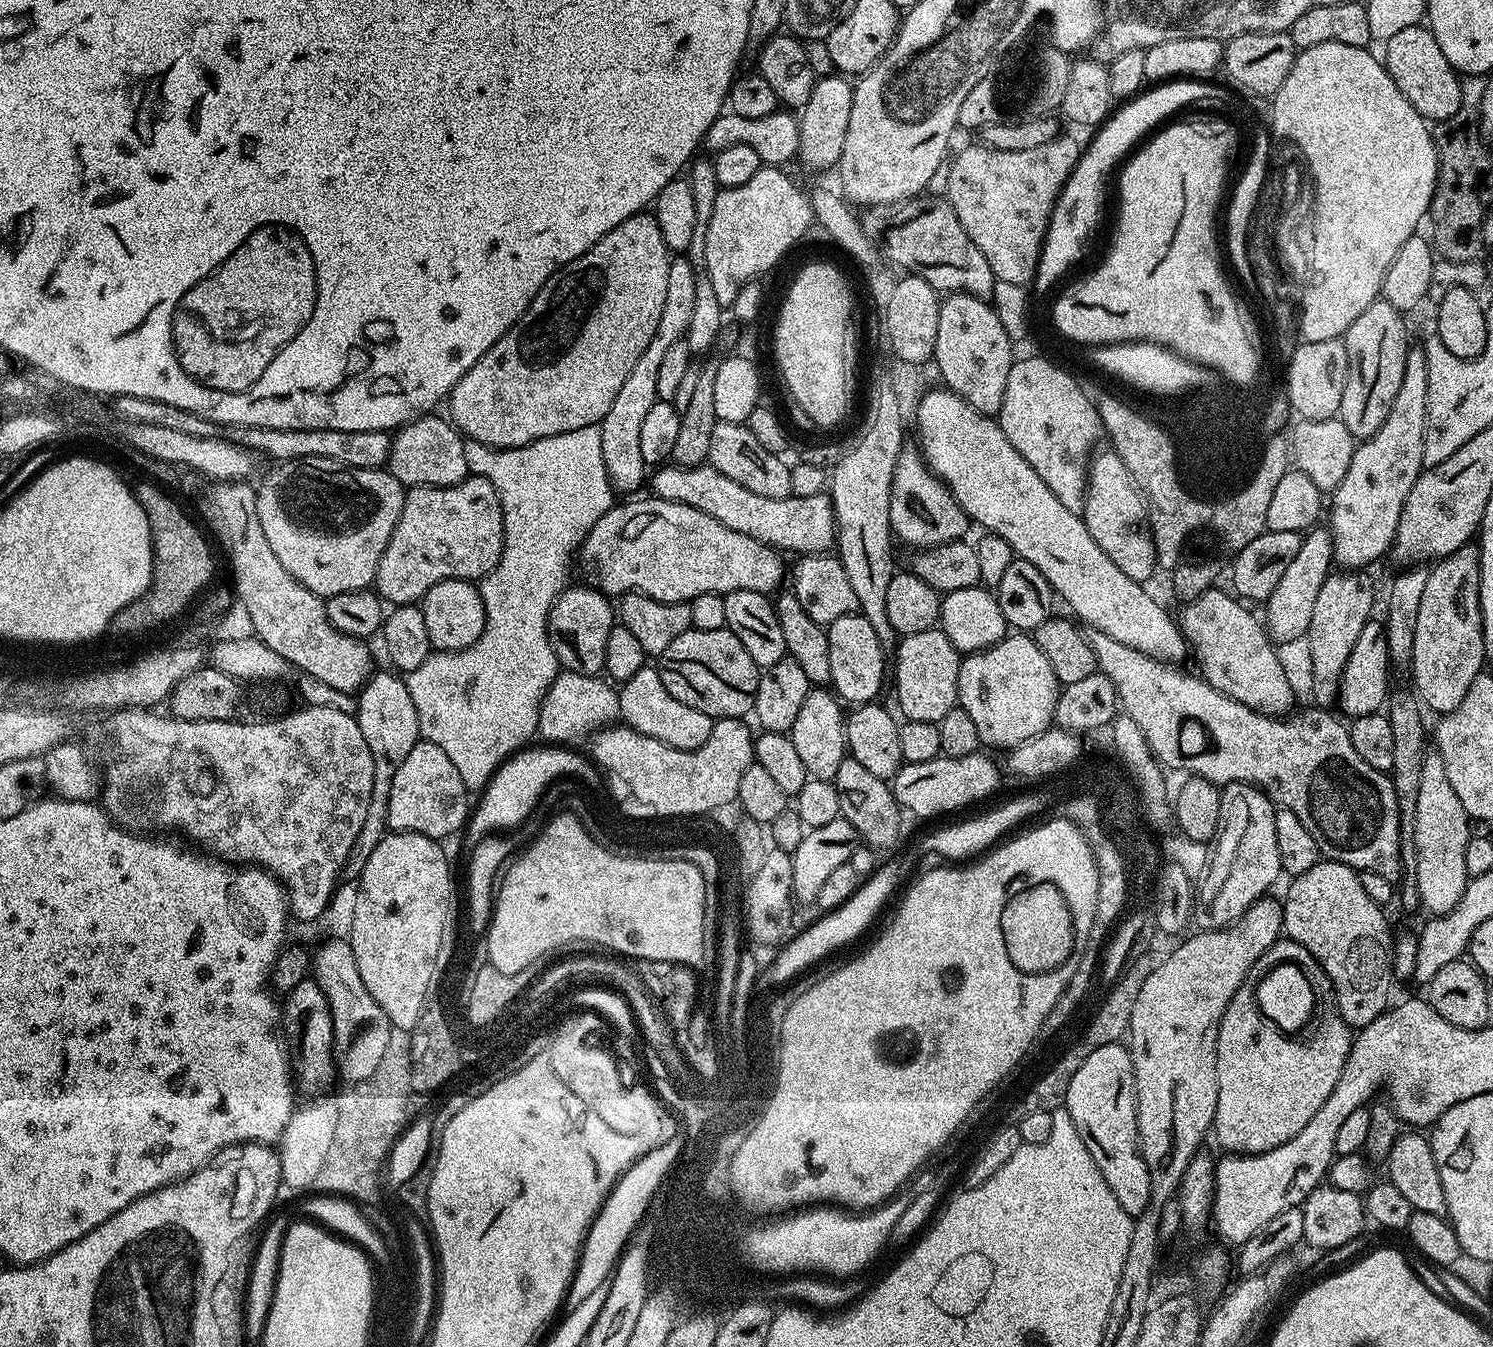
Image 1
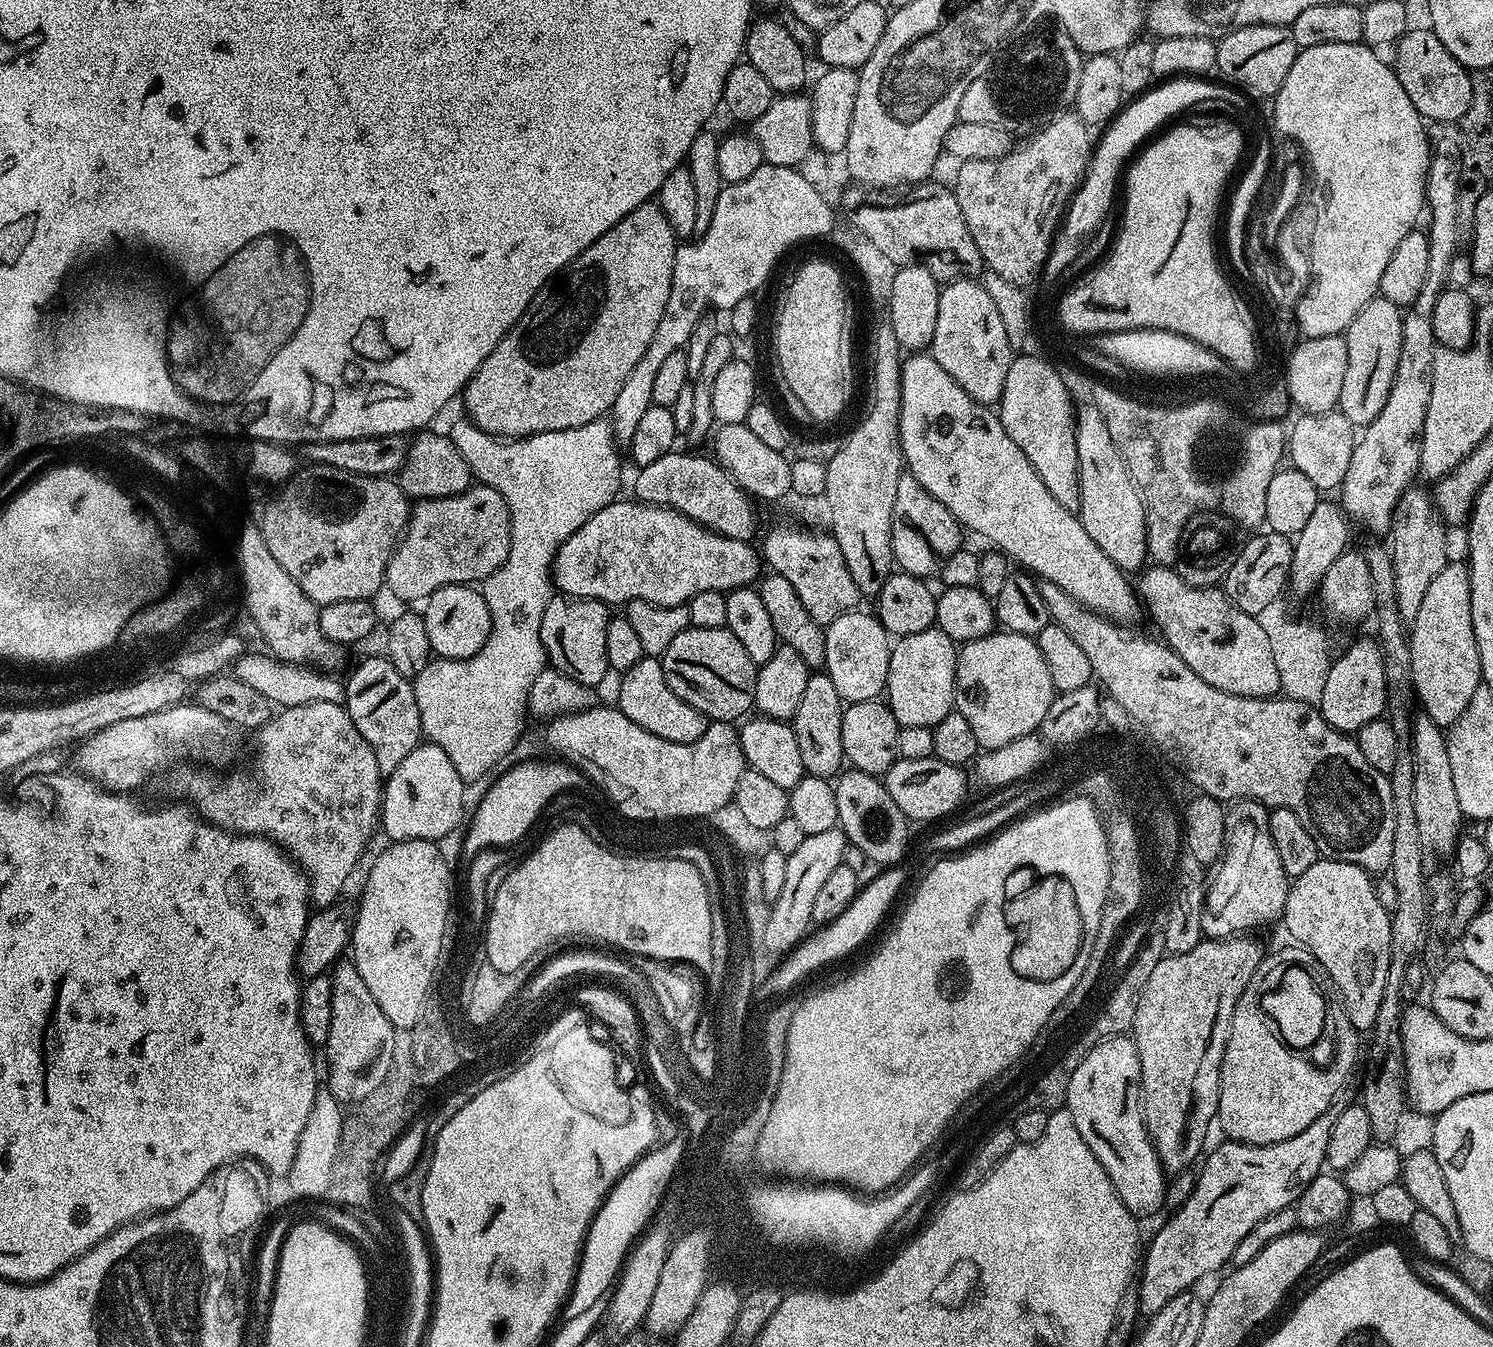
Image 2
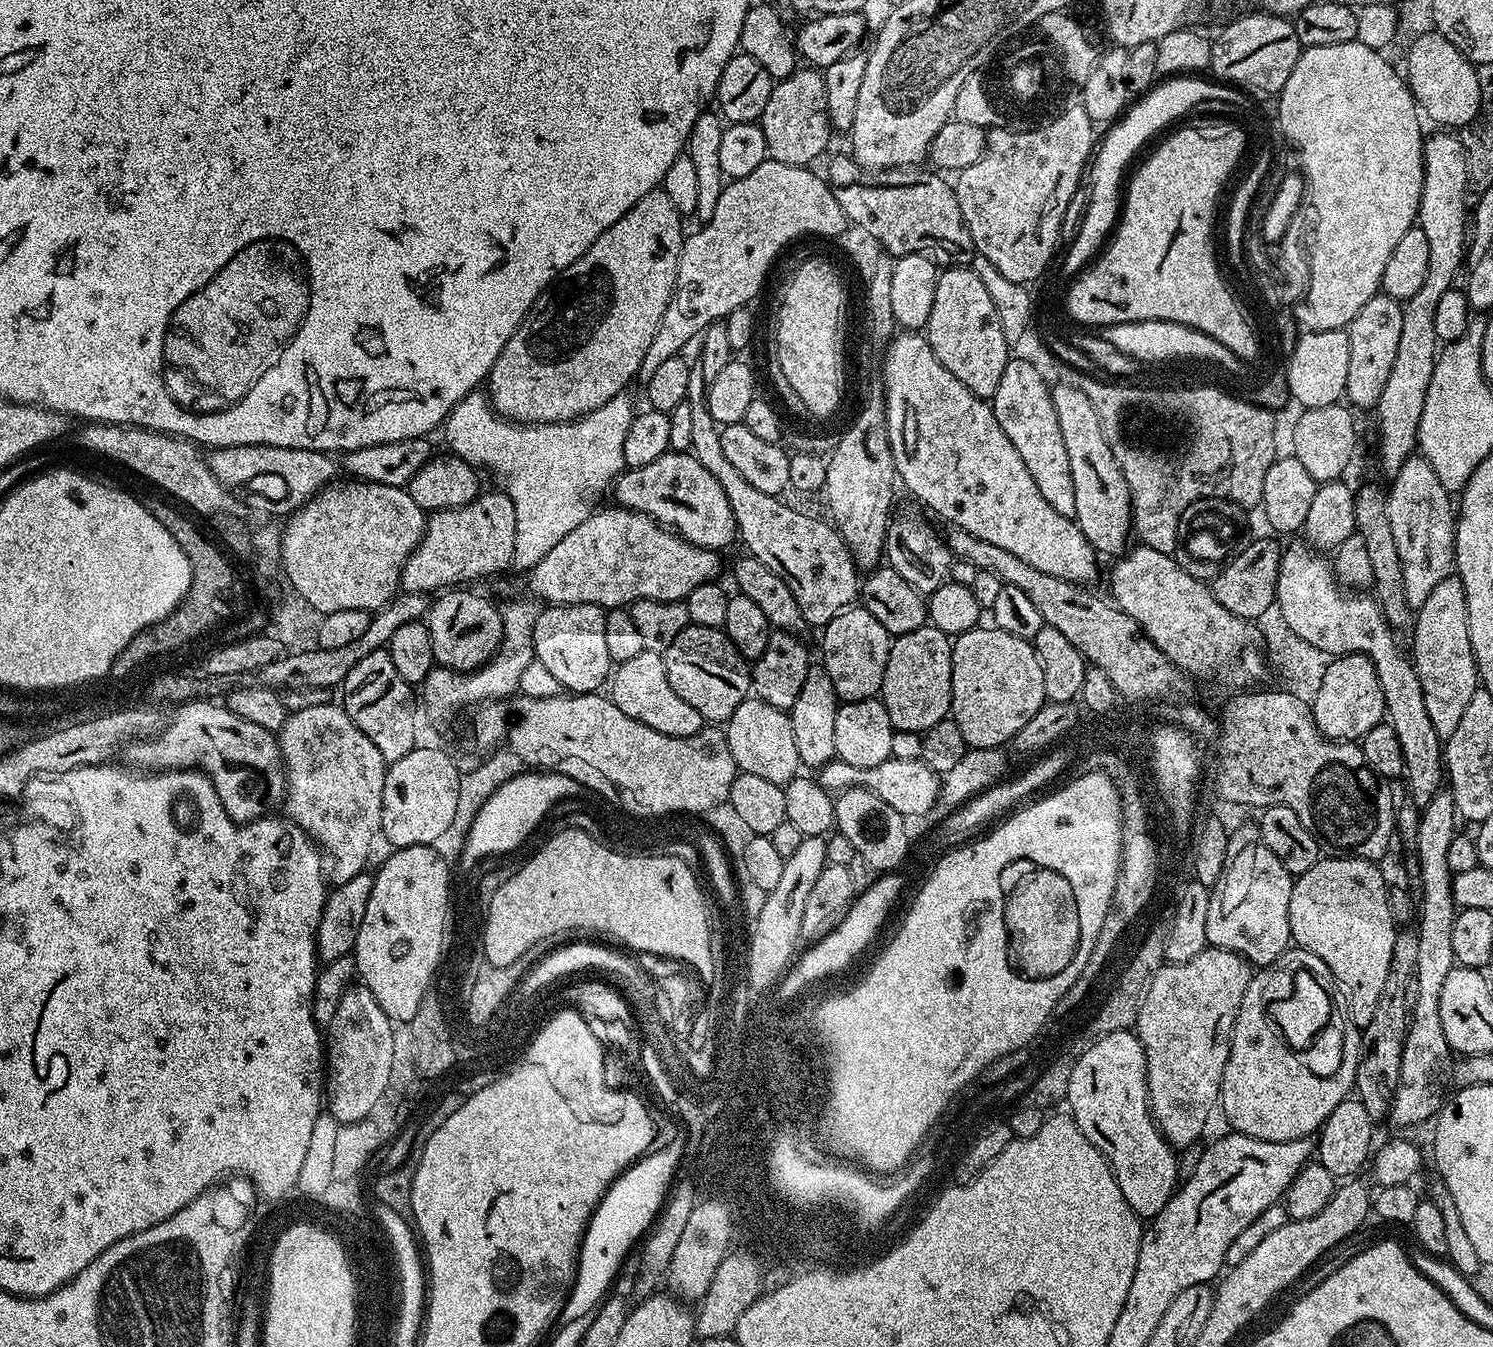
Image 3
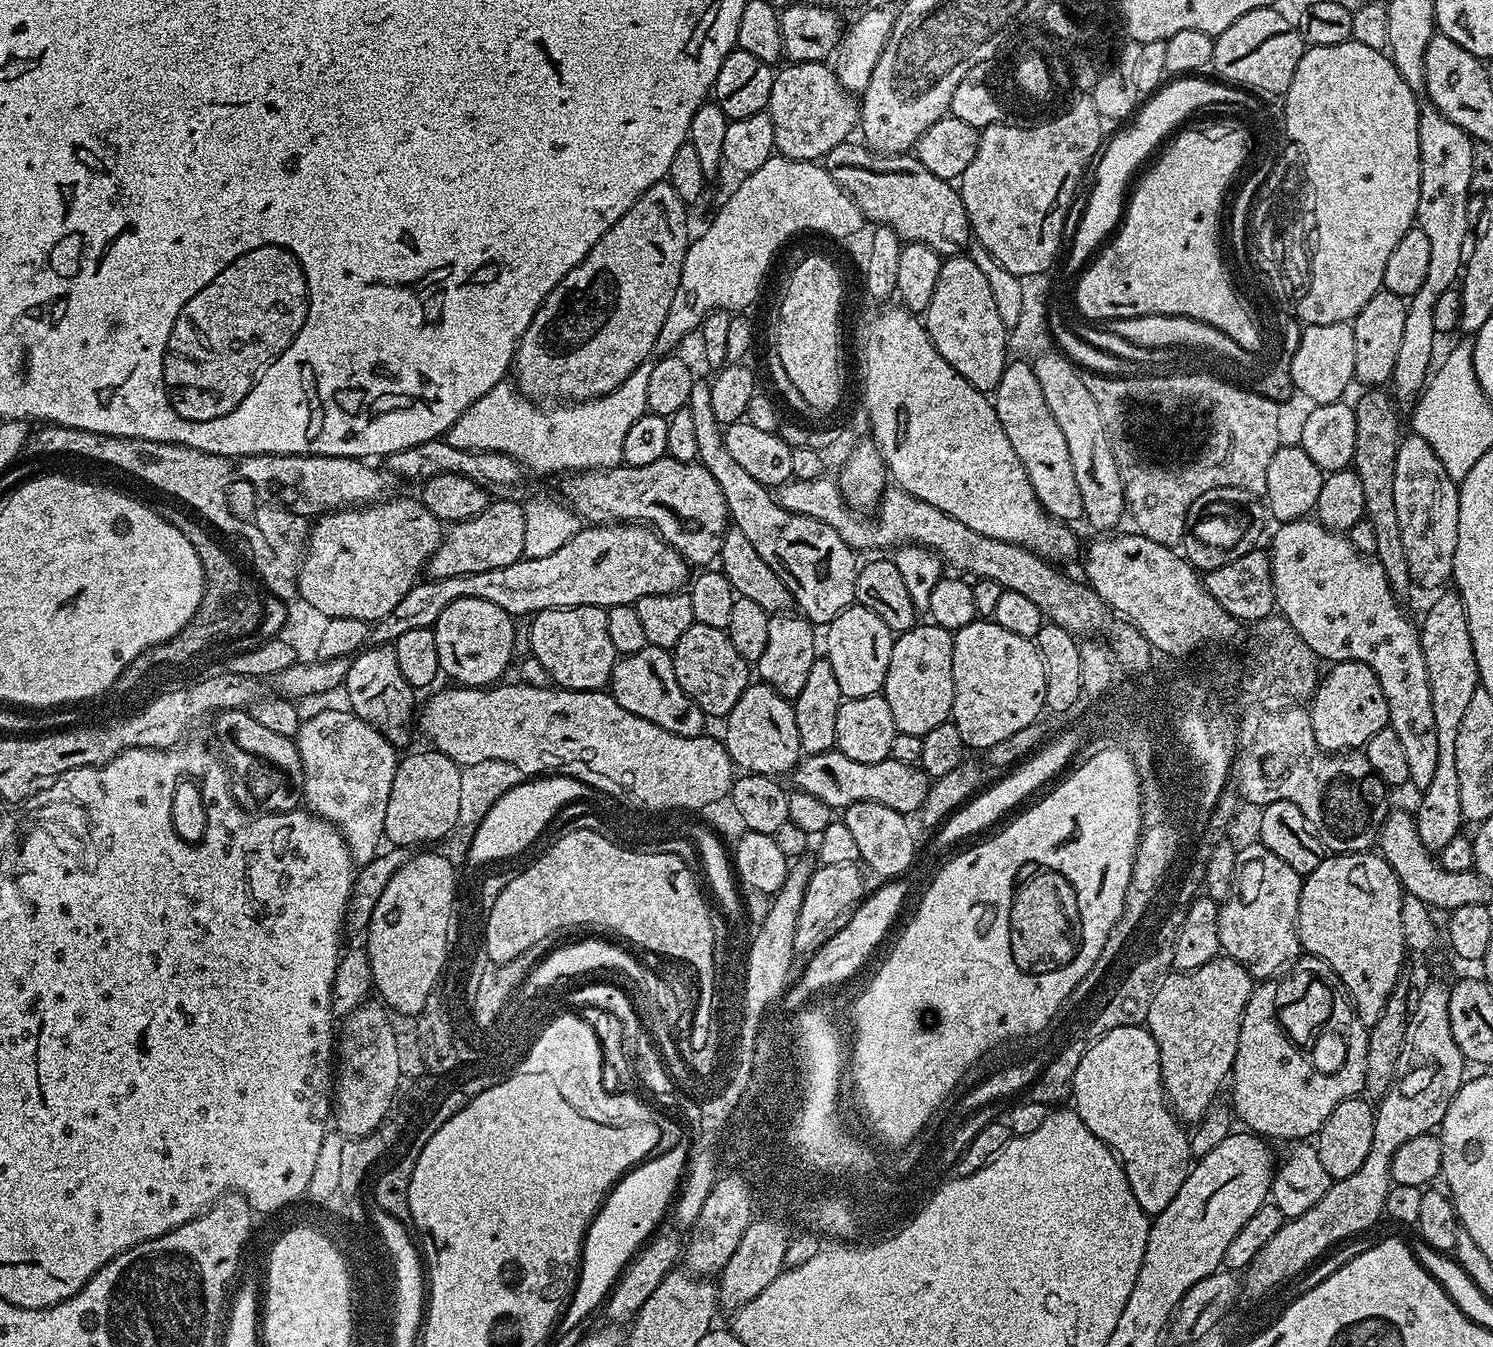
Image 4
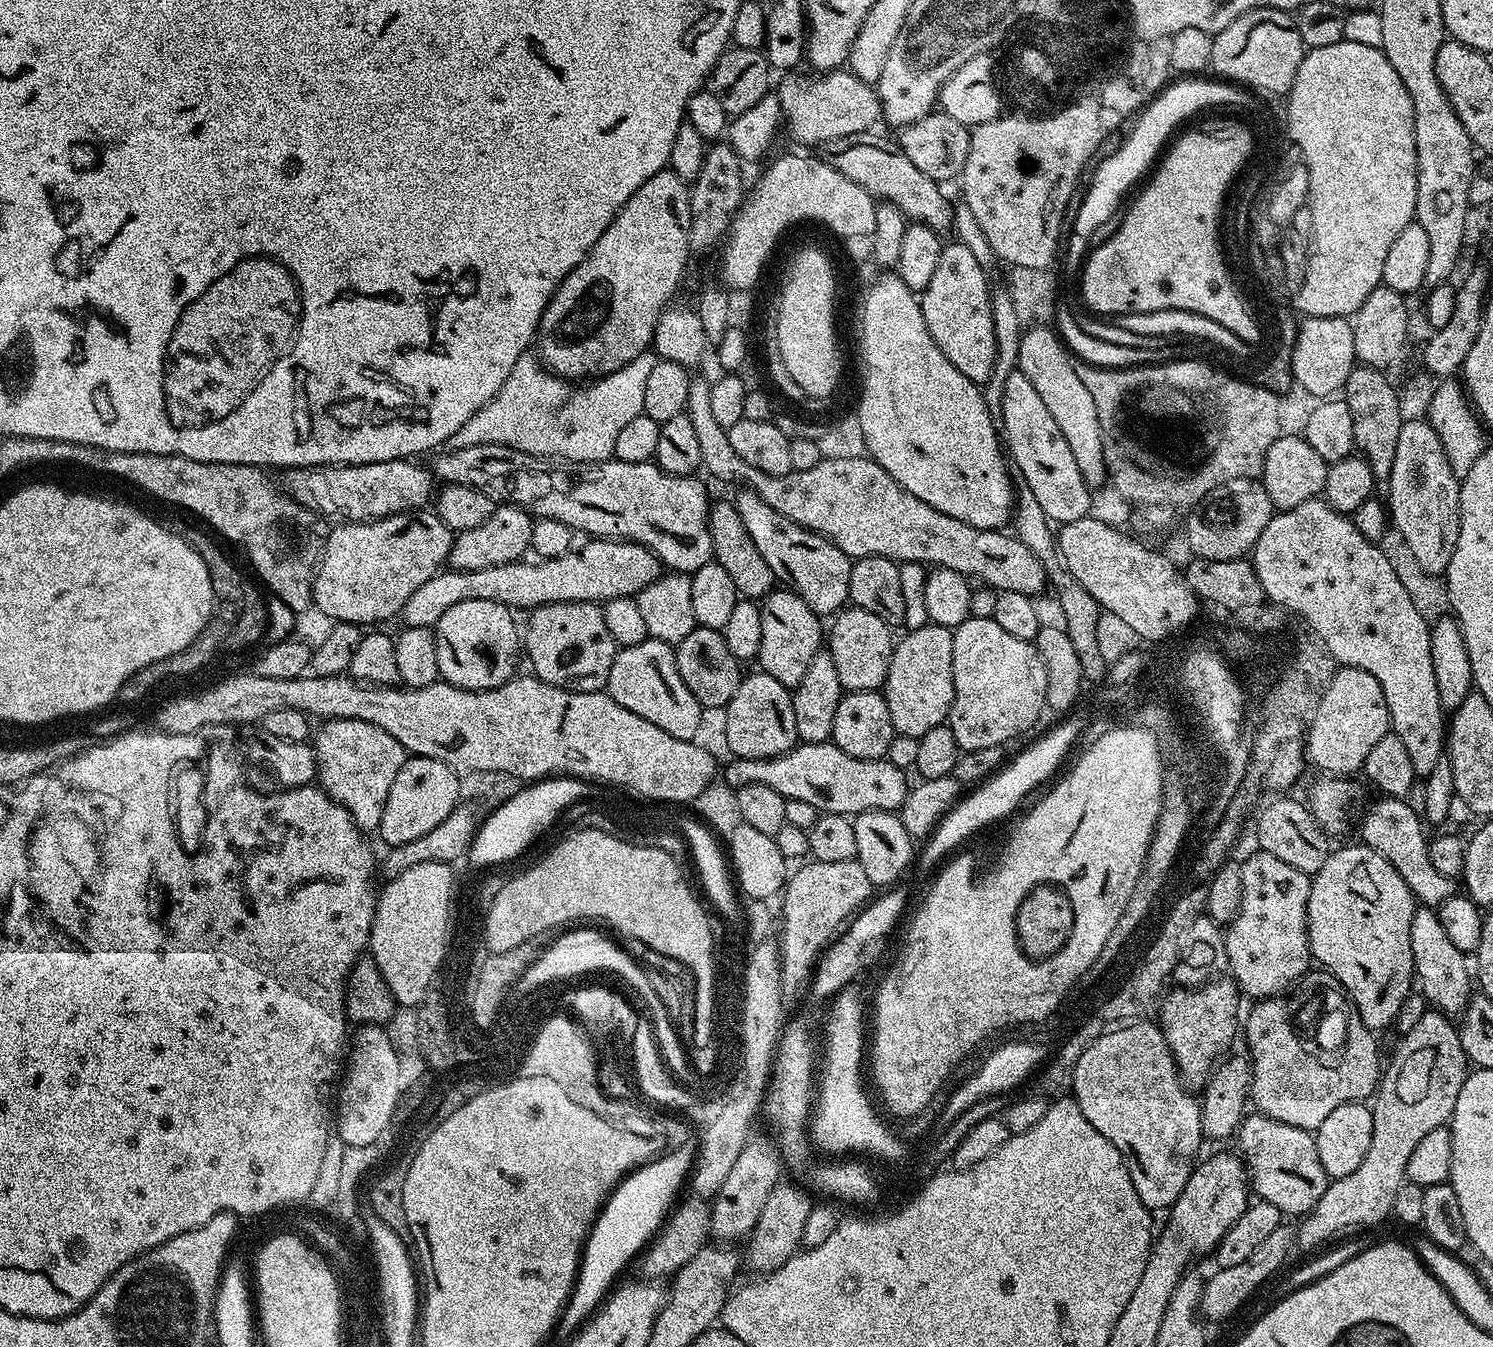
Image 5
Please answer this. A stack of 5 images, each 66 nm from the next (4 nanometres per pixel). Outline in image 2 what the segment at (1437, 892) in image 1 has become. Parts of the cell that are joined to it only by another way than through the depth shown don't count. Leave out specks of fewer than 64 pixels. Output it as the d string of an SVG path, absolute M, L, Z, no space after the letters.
M1417 715L1412 721L1410 755L1414 762L1414 818L1418 818L1418 834L1429 852L1451 853L1462 835L1458 794L1454 791L1454 770L1450 770L1448 737L1429 716Z

